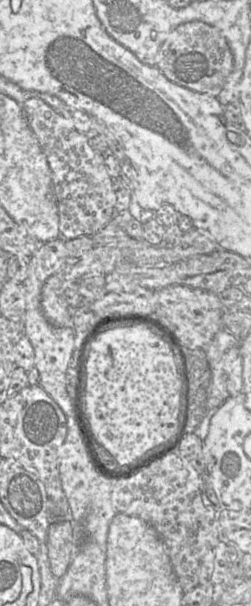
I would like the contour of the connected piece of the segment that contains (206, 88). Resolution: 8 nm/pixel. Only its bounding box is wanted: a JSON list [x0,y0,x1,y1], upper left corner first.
[156,21,233,97]

